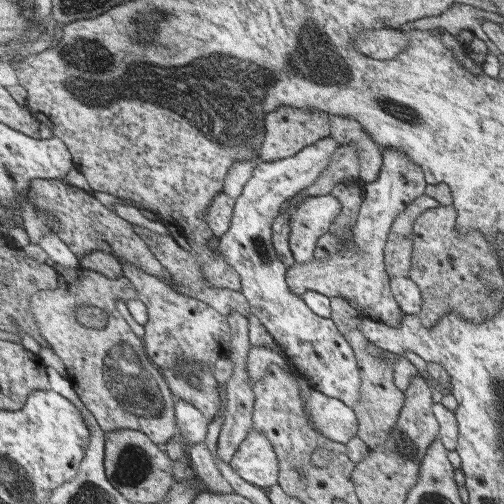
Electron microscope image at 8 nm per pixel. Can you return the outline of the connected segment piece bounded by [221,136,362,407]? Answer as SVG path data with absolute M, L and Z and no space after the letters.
M331 136L305 147L299 154L281 160L261 161L252 168L251 178L237 199L233 226L221 237L221 252L239 273L242 293L268 333L286 354L291 368L307 378L313 388L345 401L350 407L360 403L362 374L352 344L340 332L335 321L319 316L305 299L288 285L288 266L278 257L273 227L282 205L311 186L328 169L341 144Z

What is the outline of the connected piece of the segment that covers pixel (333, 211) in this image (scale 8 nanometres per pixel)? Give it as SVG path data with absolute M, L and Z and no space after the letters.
M333 194L311 195L288 208L290 213L290 247L296 262L311 262L317 242L327 234L341 214L343 204Z

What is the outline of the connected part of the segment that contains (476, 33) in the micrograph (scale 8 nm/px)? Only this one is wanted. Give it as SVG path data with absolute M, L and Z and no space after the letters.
M453 2L452 6L439 16L413 20L413 22L402 24L398 30L406 35L410 32L427 31L432 28L444 29L451 35L457 35L461 30L469 30L474 37L489 42L488 36L482 31L480 25L483 19L492 20L496 23L500 23L502 20L497 13Z

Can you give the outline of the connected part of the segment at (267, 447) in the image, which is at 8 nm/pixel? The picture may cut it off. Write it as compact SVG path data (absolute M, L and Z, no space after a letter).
M255 428L241 443L230 465L247 482L267 489L279 480L279 462L272 441Z

